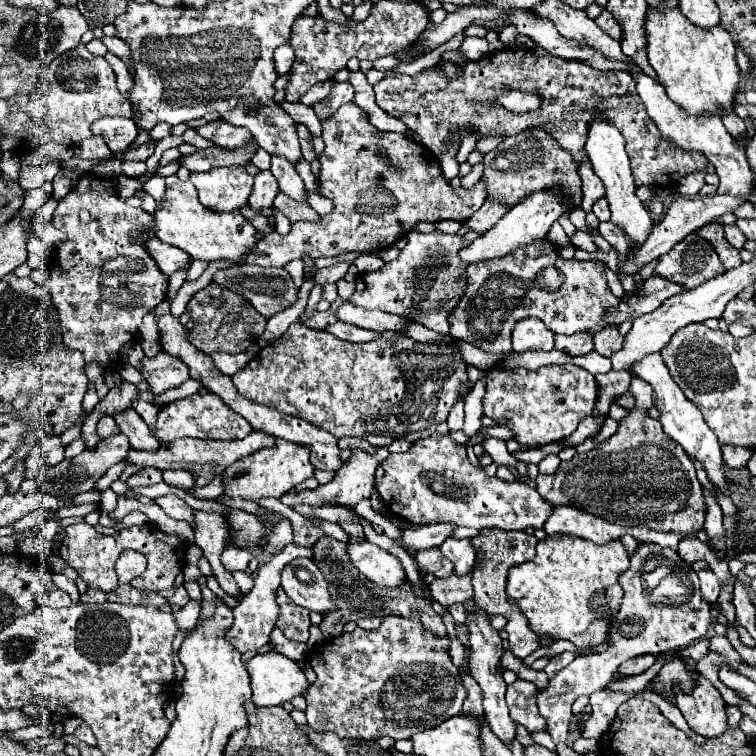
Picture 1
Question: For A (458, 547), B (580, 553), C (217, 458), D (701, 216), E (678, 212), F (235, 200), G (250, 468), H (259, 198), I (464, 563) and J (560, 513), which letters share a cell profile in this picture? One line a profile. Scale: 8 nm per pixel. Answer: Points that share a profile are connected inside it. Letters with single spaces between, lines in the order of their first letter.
A I
B
C
D E
F
G
H
J

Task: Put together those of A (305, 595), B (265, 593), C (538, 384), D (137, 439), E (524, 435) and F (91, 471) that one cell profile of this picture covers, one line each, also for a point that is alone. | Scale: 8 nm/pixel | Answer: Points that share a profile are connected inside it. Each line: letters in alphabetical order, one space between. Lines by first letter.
A
B
C E
D
F

